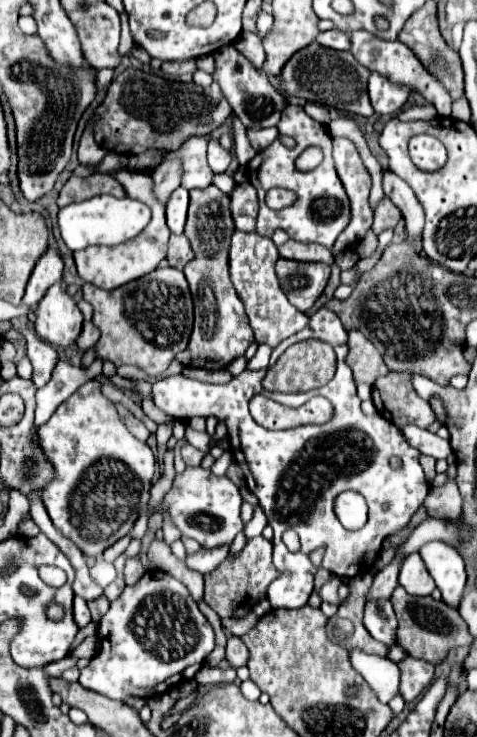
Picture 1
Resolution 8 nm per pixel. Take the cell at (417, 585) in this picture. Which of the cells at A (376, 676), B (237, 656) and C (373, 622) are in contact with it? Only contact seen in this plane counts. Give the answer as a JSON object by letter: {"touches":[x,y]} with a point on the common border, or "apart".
{"A":"apart","B":"apart","C":"apart"}

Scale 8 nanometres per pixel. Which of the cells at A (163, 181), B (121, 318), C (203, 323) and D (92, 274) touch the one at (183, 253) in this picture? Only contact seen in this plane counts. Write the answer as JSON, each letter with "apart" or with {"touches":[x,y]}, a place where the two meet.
{"A":"apart","B":{"touches":[174,267]},"C":{"touches":[192,250]},"D":{"touches":[167,248]}}

